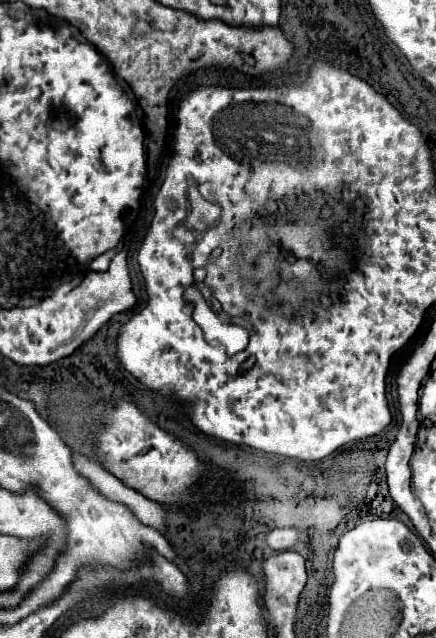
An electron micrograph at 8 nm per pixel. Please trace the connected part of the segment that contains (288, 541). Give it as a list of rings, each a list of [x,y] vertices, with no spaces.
[[[272,529],[266,535],[266,545],[272,549],[290,549],[298,539],[296,529]]]

